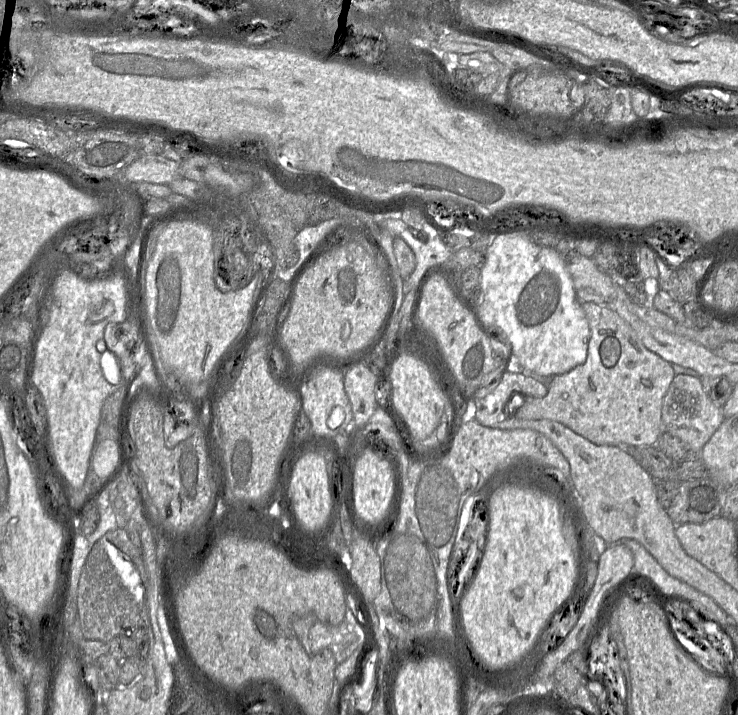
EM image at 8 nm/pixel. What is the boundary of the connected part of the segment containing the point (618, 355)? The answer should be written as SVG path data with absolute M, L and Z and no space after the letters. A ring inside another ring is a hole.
M581 302L582 308L589 322L589 327L591 330L591 337L588 345L588 353L586 361L573 368L569 372L564 374L555 375L549 380L548 392L547 395L543 398L532 398L525 397L522 398L521 401L517 401L520 403L513 404L513 416L518 419L523 420L540 420L540 419L550 419L564 424L565 426L572 429L577 434L583 436L594 444L597 445L616 445L618 447L624 448L635 448L635 447L647 447L647 446L655 446L658 443L660 435L663 430L663 422L662 422L662 403L665 394L667 393L669 386L676 375L672 364L668 361L662 359L656 353L650 351L645 347L642 341L639 339L636 332L632 329L632 327L622 319L616 312L600 306L593 302Z

